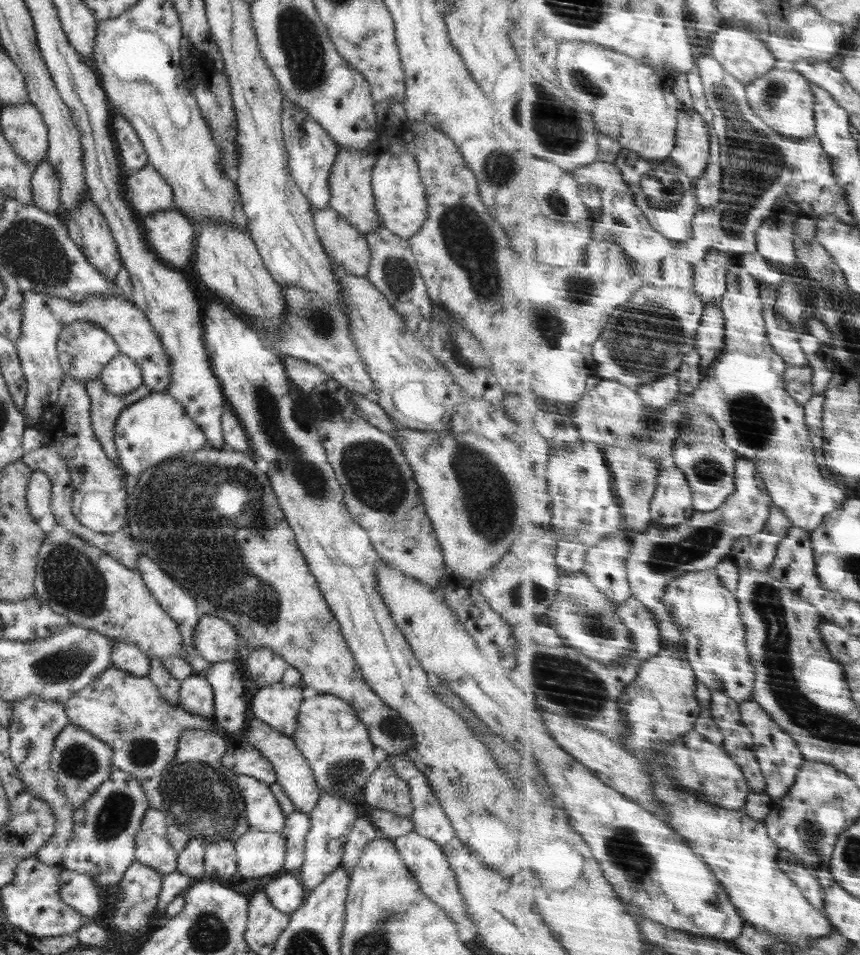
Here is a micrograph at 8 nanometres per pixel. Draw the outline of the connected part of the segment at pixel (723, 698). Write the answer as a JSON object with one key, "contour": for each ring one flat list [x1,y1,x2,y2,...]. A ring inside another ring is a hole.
{"contour":[[713,691,711,711,725,734,722,746,744,766,752,792,766,792,768,784,760,766,755,738,744,724,740,703,725,692]]}

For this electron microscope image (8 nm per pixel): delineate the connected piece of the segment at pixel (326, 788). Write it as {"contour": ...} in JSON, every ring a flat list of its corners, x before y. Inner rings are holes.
{"contour":[[318,693,314,697,304,699,298,711,296,730,291,739,310,765,322,792,332,792,345,799,354,800,359,794,363,794,367,778,379,766,378,760,374,758,376,746,369,739,366,727,362,728,362,740,356,740,356,734,352,734,352,730,342,730,336,720,338,712,352,712,352,707,331,694]]}

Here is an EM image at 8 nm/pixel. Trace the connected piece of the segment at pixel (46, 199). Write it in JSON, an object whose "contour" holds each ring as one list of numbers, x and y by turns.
{"contour":[[46,161,38,164,33,169,31,178,33,188,33,205,48,214,56,214,60,206,60,181,57,179,57,171]]}

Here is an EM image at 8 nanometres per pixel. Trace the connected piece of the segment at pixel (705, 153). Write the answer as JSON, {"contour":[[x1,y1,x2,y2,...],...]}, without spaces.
{"contour":[[694,107,684,108,679,114,677,145,670,156,670,162,683,176,692,176,697,180,708,172,710,166,712,143,709,122]]}

